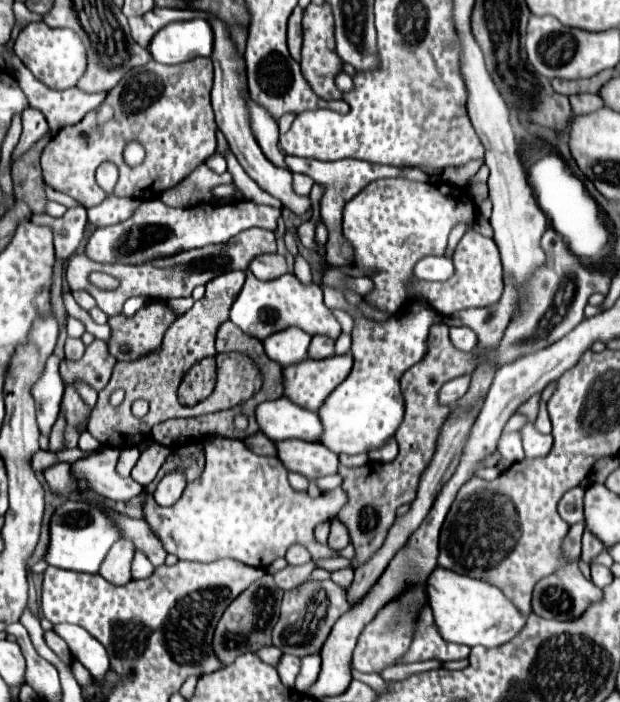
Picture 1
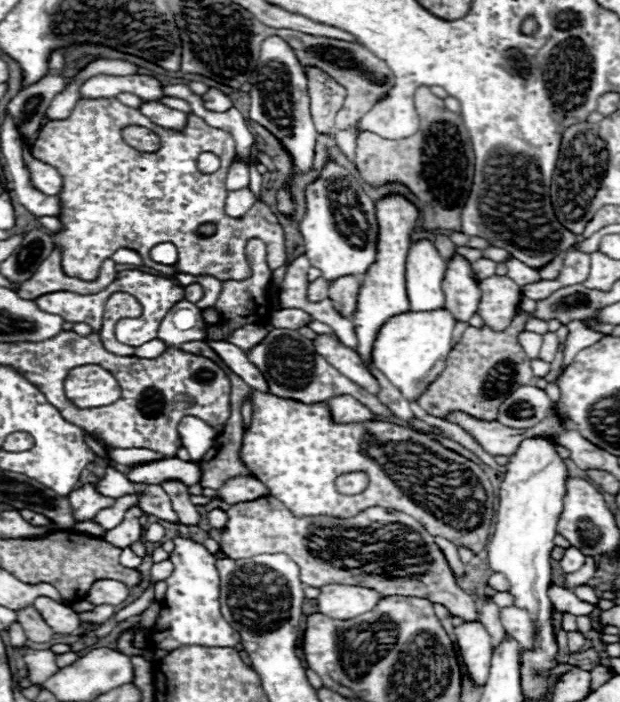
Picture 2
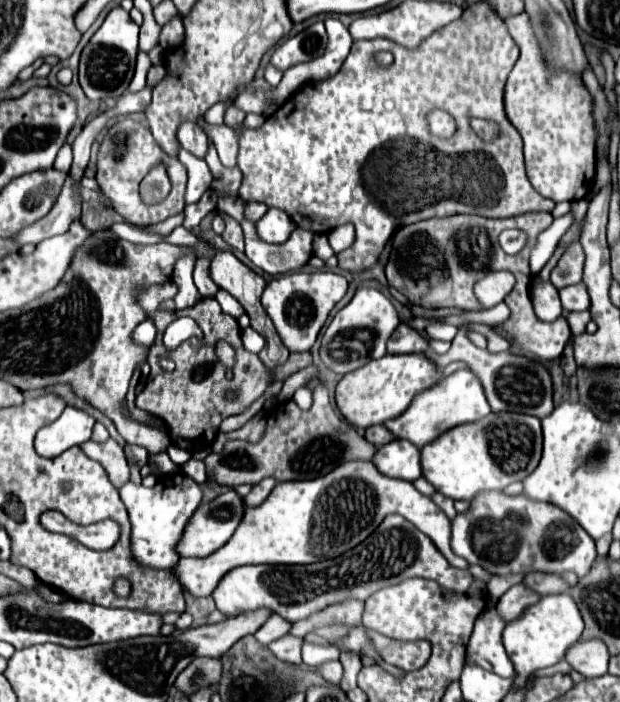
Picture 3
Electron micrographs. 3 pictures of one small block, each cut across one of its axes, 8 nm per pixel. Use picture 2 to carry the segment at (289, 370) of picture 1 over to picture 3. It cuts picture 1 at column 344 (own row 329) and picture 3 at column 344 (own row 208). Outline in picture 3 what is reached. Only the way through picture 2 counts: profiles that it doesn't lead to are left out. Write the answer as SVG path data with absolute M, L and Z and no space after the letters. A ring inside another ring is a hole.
M386 354L350 374L346 374L336 386L336 406L342 416L356 428L368 428L384 424L390 418L400 416L412 402L412 398L436 384L442 378L436 364L424 354Z

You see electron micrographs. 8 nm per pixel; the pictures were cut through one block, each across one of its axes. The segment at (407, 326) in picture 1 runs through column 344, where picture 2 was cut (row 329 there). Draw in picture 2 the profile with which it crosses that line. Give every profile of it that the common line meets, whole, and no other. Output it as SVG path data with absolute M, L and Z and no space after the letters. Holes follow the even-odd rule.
M286 308L286 310L274 310L270 316L270 324L274 328L290 328L298 330L302 326L308 326L312 316L300 308ZM446 308L434 312L414 312L396 314L390 318L376 336L376 344L372 350L374 366L404 394L406 400L416 400L426 384L434 380L434 376L444 368L444 362L450 352L452 330L456 320Z

